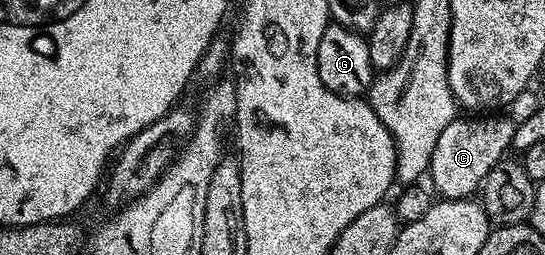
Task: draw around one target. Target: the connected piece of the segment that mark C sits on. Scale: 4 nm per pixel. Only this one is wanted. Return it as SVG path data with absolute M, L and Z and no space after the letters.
M461 115L439 135L427 174L433 180L432 188L438 189L447 201L463 201L472 198L482 188L485 176L510 152L517 126L508 115Z

